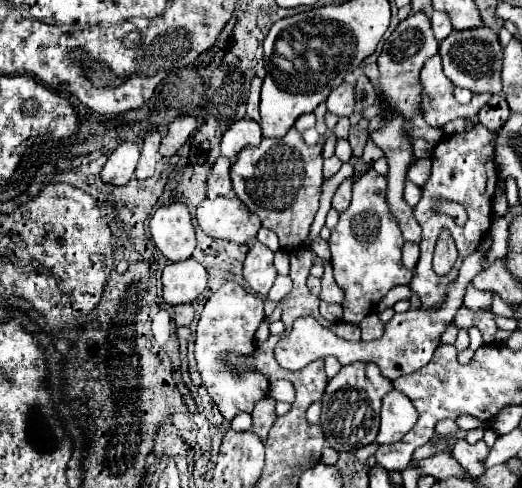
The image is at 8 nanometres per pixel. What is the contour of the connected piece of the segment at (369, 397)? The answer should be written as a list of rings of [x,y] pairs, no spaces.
[[[374,363],[344,365],[340,373],[328,381],[322,397],[320,423],[328,445],[336,451],[354,451],[356,447],[366,447],[374,443],[378,435],[380,401],[392,389],[394,389],[392,381],[378,371],[378,365]]]

